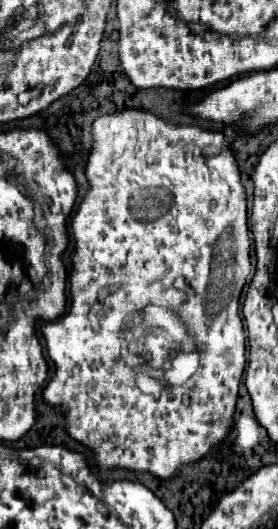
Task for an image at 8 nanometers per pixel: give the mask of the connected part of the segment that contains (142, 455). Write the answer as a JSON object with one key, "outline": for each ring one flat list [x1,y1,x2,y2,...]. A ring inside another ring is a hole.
{"outline":[[122,110,122,112,98,116,98,118,92,122,92,146,90,146,90,152,88,152,88,162,86,162,84,174,86,174,86,178,88,178,90,188,88,188,88,192,84,194,82,202,78,204,78,210,76,210,76,214,72,216,72,224,70,224,70,228,72,228,72,238,74,238,74,252,72,252,72,256,70,256,70,266,72,266,72,272,70,272,70,294,72,294,72,300,70,300,68,312,66,312,62,318,52,320,52,322,40,322,40,324,38,324,38,330,40,330,40,334,42,334,44,340,46,340,48,356,50,356,50,360,54,362,54,374,52,374,50,382,46,384,44,392,46,392,46,396,48,396,48,400,50,400,52,404,66,404,66,410,68,410,68,412,66,412,66,432,70,434,70,438,74,438,76,442,84,444,86,448,90,448,95,454,95,463,100,470,100,478,103,481,107,480,109,471,114,470,114,468,124,468,124,470,132,470,132,472,150,472,152,476,156,476,156,478,160,478,160,480,170,480,170,478,174,478,174,476,180,472,182,466,194,464,194,462,202,460,202,458,208,456,212,450,218,450,218,448,224,444,224,440,228,438,228,432,230,432,228,428,230,428,230,424,232,424,234,410,236,410,238,384,240,384,240,378,242,378,242,372,244,372,244,366,246,366,246,336,244,336,242,320,240,320,240,314,238,314,238,306,240,306,240,294,242,294,242,290,244,290,244,286,246,286,246,280,248,280,248,276,250,276,252,266,250,266,250,236,248,236,248,224,246,224,246,194,244,194,244,186,242,186,242,178,240,178,240,168,238,168,234,150,226,144,226,138,224,138,222,132,202,130,200,126,194,126,194,124,172,124,172,122,168,122,168,120,164,120,164,118,160,118,160,116,156,116,156,114,152,114,152,112,146,112,146,110],[148,306,160,306,160,308,170,308,170,310,174,310,174,312,179,311,179,314,186,319,186,323,189,324,188,334,190,347,173,343,173,340,169,339,170,334,168,334,164,328,148,328,148,326,146,326,146,312,144,312],[192,331,194,332,196,340,199,342,199,346,194,346,194,348,199,347,201,349,200,366,198,366,196,374,194,374,184,386,172,388,171,392,171,389,165,386,167,384,164,384,164,375,158,375,158,371,162,369,162,365,164,365,165,361,166,363,168,362,170,356,174,357,180,351,193,351,193,339,190,339]]}

